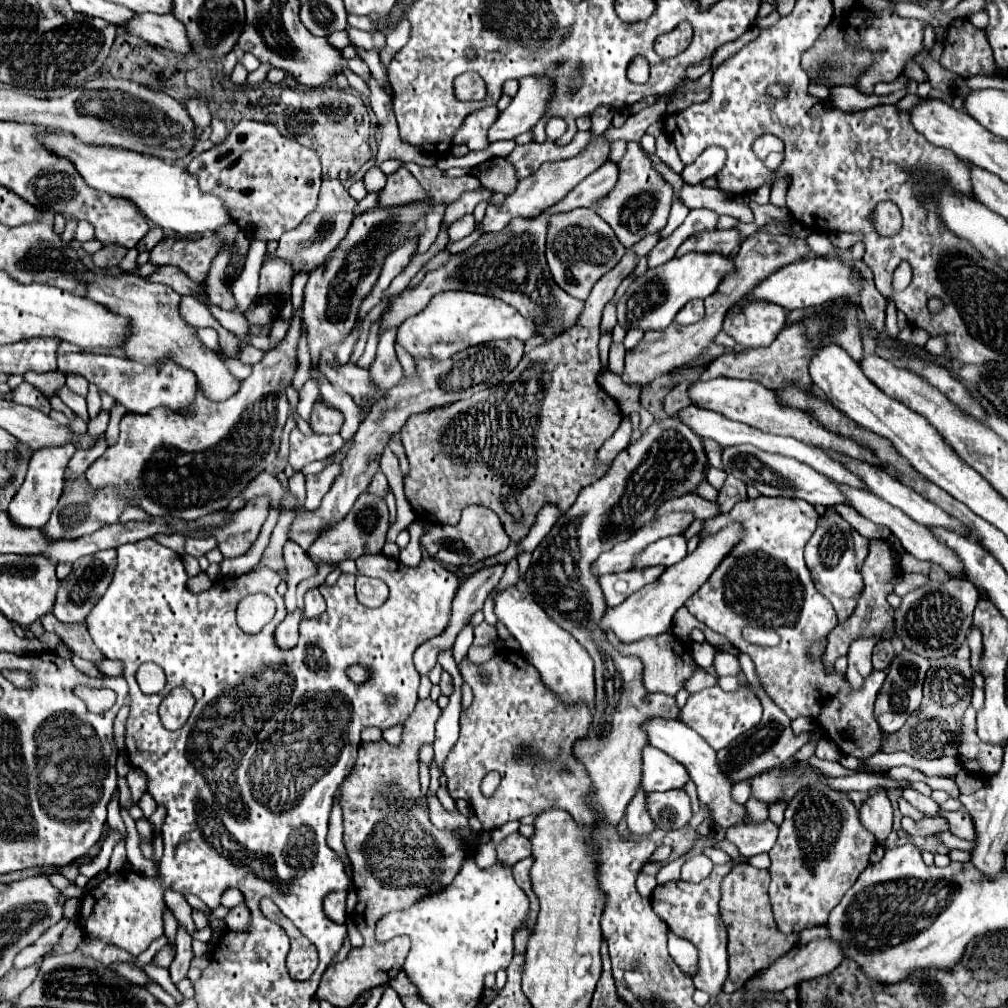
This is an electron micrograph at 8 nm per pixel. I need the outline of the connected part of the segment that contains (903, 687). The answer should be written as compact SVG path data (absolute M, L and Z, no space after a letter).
M903 649L903 653L893 659L887 679L875 701L875 717L885 733L899 731L905 725L905 721L909 719L909 715L913 715L913 711L917 711L917 707L921 705L921 691L923 691L923 681L925 681L927 669L929 669L929 661L907 649Z

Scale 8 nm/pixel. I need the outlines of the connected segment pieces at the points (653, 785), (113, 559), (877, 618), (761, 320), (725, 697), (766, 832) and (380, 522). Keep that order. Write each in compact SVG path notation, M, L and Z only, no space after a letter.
M651 745L643 749L641 789L645 789L647 793L683 789L687 781L689 781L689 773L673 757L665 755L663 751Z
M107 549L107 551L97 551L95 555L83 557L73 565L71 577L67 577L65 581L59 583L59 591L57 591L57 601L53 607L53 613L59 621L63 623L83 623L85 617L89 615L89 611L93 609L93 603L97 603L97 599L101 599L101 595L107 591L111 579L113 579L113 571L117 567L117 553L115 549Z
M873 541L871 543L871 549L869 549L869 555L863 563L863 569L861 569L861 575L863 575L863 591L861 591L861 597L857 601L857 607L855 611L851 613L851 617L845 621L845 623L839 623L827 637L827 649L825 649L825 667L831 671L833 669L833 663L837 657L843 657L847 655L847 649L849 645L857 639L857 637L879 637L879 639L891 639L893 637L893 631L891 631L891 625L893 625L893 607L887 603L887 595L893 591L895 587L895 581L899 577L899 569L895 565L895 559L891 557L891 551L889 551L889 545L885 541Z
M745 301L743 307L733 307L727 313L723 331L727 335L731 335L743 347L769 347L769 343L773 343L773 339L785 327L785 319L787 319L787 311L783 307L777 307L777 305L771 305L765 301L753 301L753 303Z
M741 687L737 693L703 689L689 697L687 705L681 709L681 721L695 729L715 751L719 751L727 747L735 737L753 729L761 721L761 713L763 713L761 701L747 687Z
M767 819L761 823L751 823L751 825L739 825L731 827L725 831L725 839L735 841L739 853L749 859L759 853L767 853L775 841L777 841L777 825Z
M363 493L341 523L335 523L333 527L321 531L321 535L315 539L313 547L309 547L307 555L317 565L319 563L339 565L345 559L357 559L367 553L381 553L381 549L385 545L387 527L389 527L389 511L387 511L385 501L379 499L377 495Z

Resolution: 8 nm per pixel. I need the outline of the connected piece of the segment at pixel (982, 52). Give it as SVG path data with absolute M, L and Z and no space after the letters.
M955 19L949 27L939 63L961 77L993 75L995 61L985 31L973 27L967 19Z

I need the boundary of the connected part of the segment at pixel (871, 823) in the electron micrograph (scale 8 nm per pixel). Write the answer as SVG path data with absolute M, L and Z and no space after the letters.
M877 789L875 793L871 793L869 799L861 803L859 815L861 815L861 823L877 837L879 843L883 843L883 839L891 833L891 821L893 821L893 811L887 791Z

